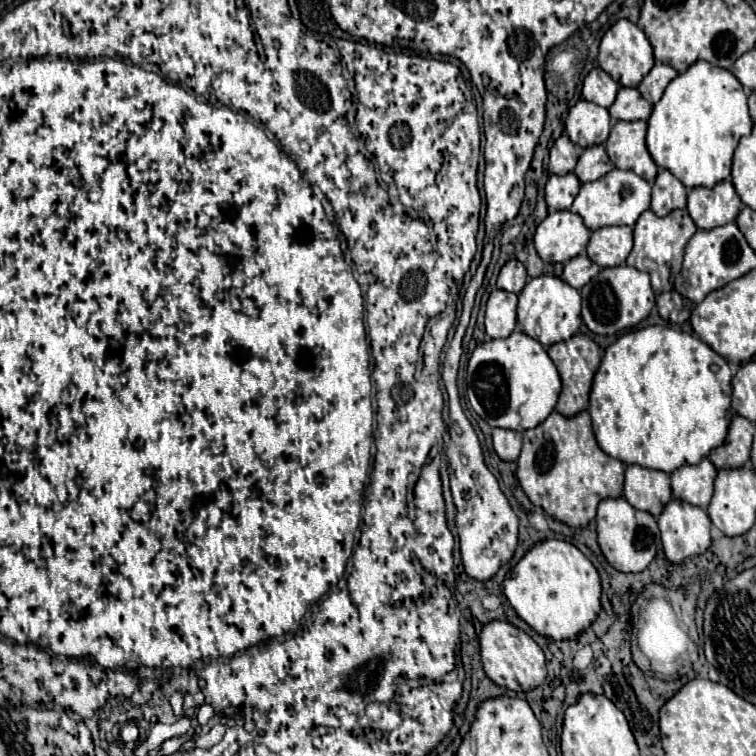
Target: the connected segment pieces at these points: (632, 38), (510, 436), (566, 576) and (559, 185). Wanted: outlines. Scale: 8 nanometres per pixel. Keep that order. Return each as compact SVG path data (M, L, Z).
M618 20L604 34L604 38L600 42L598 62L600 62L600 68L604 72L608 72L620 86L638 88L638 84L642 82L642 76L646 76L646 72L650 72L650 68L654 66L654 54L652 54L652 46L650 46L646 34L636 24L632 24L630 20Z
M496 428L496 430L492 432L492 440L494 440L494 450L496 450L496 454L498 454L504 462L516 462L516 460L518 460L520 448L522 448L522 436L520 436L518 432Z
M544 540L508 572L504 596L516 614L540 636L550 640L576 640L600 614L602 584L594 564L570 542Z
M574 174L566 176L550 176L546 184L546 204L548 212L558 212L558 210L568 210L578 194L580 182Z

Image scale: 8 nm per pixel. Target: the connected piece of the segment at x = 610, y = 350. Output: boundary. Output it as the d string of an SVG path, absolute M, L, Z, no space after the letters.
M648 326L622 334L606 348L590 392L588 412L594 422L598 446L626 466L638 464L666 474L686 464L698 464L726 440L734 416L730 406L732 376L732 368L722 356L698 336L684 330L674 330L672 326Z

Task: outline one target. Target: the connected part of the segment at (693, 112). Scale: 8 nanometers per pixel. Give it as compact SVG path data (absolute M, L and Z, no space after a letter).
M698 60L686 72L678 74L666 88L662 100L654 104L652 116L648 118L648 136L646 146L650 156L660 168L670 170L688 190L692 188L714 188L714 184L730 178L732 168L732 152L738 146L742 136L750 136L752 132L752 118L748 114L746 92L738 78L718 66L712 66L704 60Z

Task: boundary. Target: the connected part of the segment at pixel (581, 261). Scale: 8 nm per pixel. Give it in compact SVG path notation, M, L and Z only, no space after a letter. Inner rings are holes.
M582 252L580 256L568 260L564 264L564 272L562 272L562 280L566 280L566 284L570 284L572 288L580 290L584 284L588 284L596 274L600 272L600 268Z

